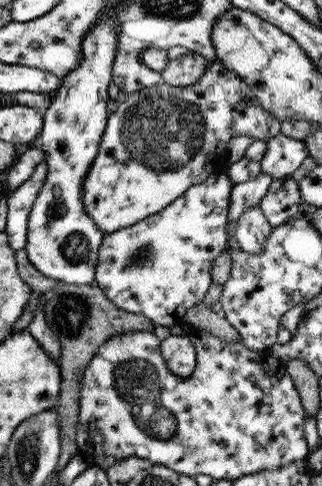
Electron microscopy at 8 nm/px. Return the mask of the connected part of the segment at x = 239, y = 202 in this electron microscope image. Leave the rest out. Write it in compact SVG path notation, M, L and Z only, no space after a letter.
M259 172L259 175L249 181L234 184L231 189L230 207L229 207L229 224L228 224L228 250L239 249L232 233L236 227L236 221L240 214L247 207L256 207L261 199L267 193L269 185L273 181L273 176L267 172Z

